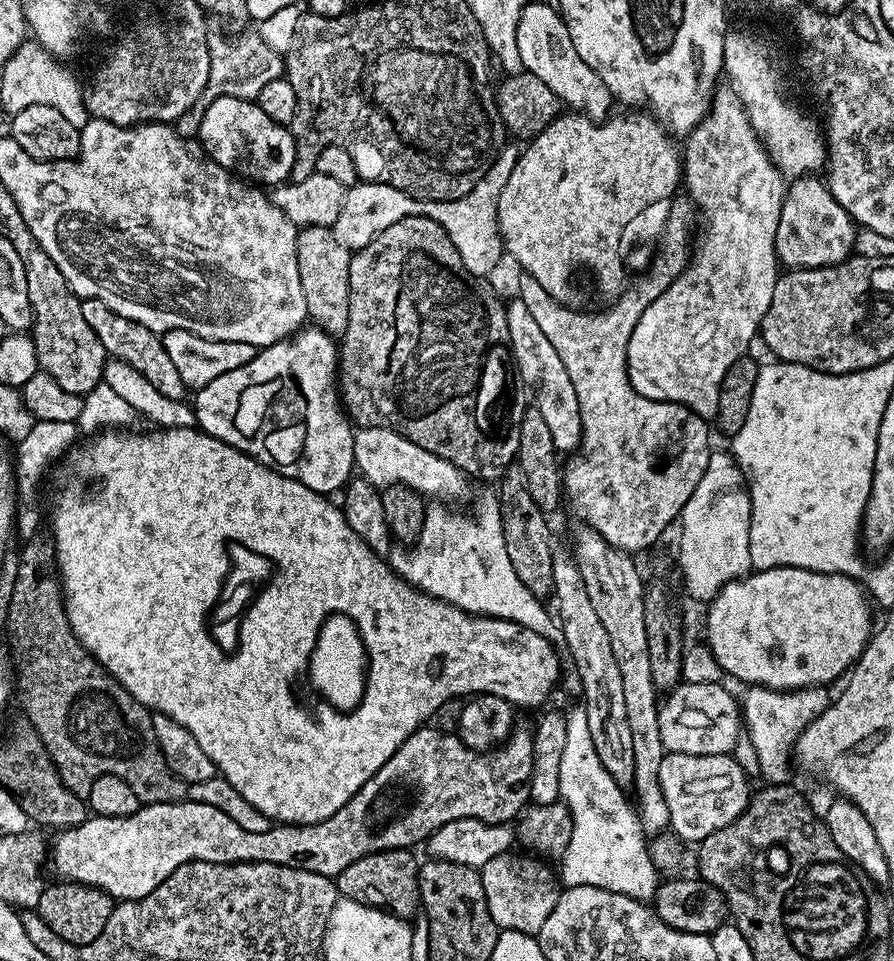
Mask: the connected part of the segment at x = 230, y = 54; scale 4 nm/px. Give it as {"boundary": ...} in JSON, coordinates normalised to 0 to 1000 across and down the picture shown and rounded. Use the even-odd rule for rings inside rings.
{"boundary":[[[285,32],[276,33],[264,35],[261,42],[254,42],[253,39],[242,37],[242,35],[234,36],[235,77],[228,91],[229,105],[242,104],[245,100],[261,100],[285,105],[294,84],[319,78],[319,59],[314,55],[302,52]]]}

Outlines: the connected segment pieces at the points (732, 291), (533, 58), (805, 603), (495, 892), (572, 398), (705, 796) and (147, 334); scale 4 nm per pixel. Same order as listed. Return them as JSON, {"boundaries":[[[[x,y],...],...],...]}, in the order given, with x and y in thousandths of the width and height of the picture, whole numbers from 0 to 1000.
{"boundaries":[[[[817,89],[802,91],[792,122],[770,138],[767,149],[763,154],[763,187],[787,224],[787,242],[780,254],[777,251],[770,277],[760,289],[718,323],[718,331],[714,331],[714,339],[705,348],[700,377],[707,404],[714,410],[767,422],[792,439],[803,431],[803,410],[812,385],[838,365],[866,310],[870,286],[868,248],[875,241],[872,224],[879,184],[865,169],[843,131],[839,131],[832,107]]],[[[593,2],[579,19],[577,43],[583,72],[606,81],[606,85],[611,85],[611,89],[624,98],[628,106],[640,111],[636,113],[668,127],[680,124],[686,116],[687,101],[673,81],[669,81],[669,77],[660,73],[651,60],[647,60],[647,52],[642,52],[642,44],[638,44],[638,31],[630,17],[616,3],[613,4]]],[[[896,591],[838,594],[837,598],[808,610],[791,633],[792,646],[787,649],[792,657],[790,670],[796,675],[808,699],[829,708],[832,714],[883,718],[930,713],[930,708],[938,709],[957,690],[978,657],[978,629],[961,604]]],[[[566,886],[544,897],[537,904],[545,946],[558,967],[600,974],[623,942],[628,929],[625,915],[610,896],[575,888]]],[[[582,309],[567,315],[567,342],[570,343],[574,378],[581,394],[600,407],[598,425],[611,435],[611,444],[620,456],[623,471],[643,471],[653,455],[651,447],[651,431],[647,427],[647,410],[642,410],[642,398],[638,398],[638,389],[633,389],[633,381],[629,381],[629,373],[620,363],[615,354],[603,342],[602,335],[594,329],[593,323]]],[[[744,783],[739,800],[736,801],[736,814],[748,844],[751,865],[762,875],[765,873],[782,876],[808,864],[808,860],[817,860],[821,851],[826,851],[837,842],[837,812],[838,804],[826,794],[822,786],[782,787]]],[[[91,311],[89,317],[92,318],[92,331],[96,331],[101,343],[110,348],[117,367],[124,374],[141,377],[150,385],[154,385],[154,389],[159,389],[159,393],[163,393],[163,398],[168,398],[172,406],[186,410],[186,414],[207,415],[208,405],[204,398],[204,389],[195,385],[195,377],[190,377],[190,368],[186,368],[183,355],[176,347],[169,345],[163,339],[145,331],[136,331],[136,327],[123,323],[123,318],[119,318],[119,314],[113,312]]]]}

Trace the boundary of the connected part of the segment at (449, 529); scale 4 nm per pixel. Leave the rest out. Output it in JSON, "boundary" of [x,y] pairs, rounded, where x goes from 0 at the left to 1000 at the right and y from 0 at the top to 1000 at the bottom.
{"boundary":[[[554,523],[544,525],[534,535],[532,545],[497,529],[480,528],[474,534],[472,556],[463,569],[460,573],[445,574],[442,579],[447,588],[442,588],[441,594],[461,611],[487,620],[489,624],[498,624],[529,641],[562,643],[598,658],[613,656],[617,645],[620,649],[619,638],[613,638],[604,630],[607,627],[579,606],[579,597],[575,597],[570,576],[566,576],[559,531]]]}

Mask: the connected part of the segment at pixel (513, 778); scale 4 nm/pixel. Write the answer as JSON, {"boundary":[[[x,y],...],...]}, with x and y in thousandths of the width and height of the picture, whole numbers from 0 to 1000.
{"boundary":[[[475,755],[469,758],[463,764],[459,764],[454,768],[454,772],[450,772],[450,776],[431,795],[415,807],[406,818],[400,822],[400,826],[396,826],[396,830],[391,830],[391,835],[387,835],[387,839],[383,839],[383,843],[378,843],[369,851],[365,851],[355,857],[313,857],[305,860],[302,864],[298,864],[293,868],[284,868],[280,864],[271,864],[271,860],[266,860],[266,855],[260,854],[255,848],[248,847],[248,843],[239,843],[239,839],[230,839],[223,837],[209,830],[201,834],[199,837],[163,837],[154,842],[150,847],[145,847],[141,851],[119,851],[117,849],[100,848],[97,853],[93,853],[87,860],[82,862],[73,862],[66,867],[67,870],[63,875],[57,875],[56,878],[56,903],[64,907],[64,913],[75,914],[82,920],[95,920],[96,923],[112,924],[121,932],[130,939],[141,937],[158,937],[168,931],[178,920],[180,920],[187,912],[195,909],[195,905],[199,905],[199,901],[204,901],[214,895],[225,895],[226,897],[239,897],[240,899],[270,899],[271,897],[302,897],[311,901],[324,901],[326,903],[337,903],[338,905],[347,905],[351,909],[360,909],[372,914],[379,913],[386,905],[387,901],[391,901],[391,897],[396,897],[400,893],[405,893],[415,887],[431,887],[432,884],[441,884],[442,882],[460,883],[461,878],[478,875],[479,871],[484,866],[491,864],[499,855],[508,855],[512,851],[530,851],[538,853],[545,857],[567,857],[576,854],[578,850],[587,844],[588,838],[592,836],[591,819],[593,818],[593,807],[595,798],[597,797],[597,776],[595,775],[595,762],[592,759],[574,757],[572,765],[568,766],[558,776],[551,777],[547,781],[532,781],[521,777],[510,764],[504,761],[491,762],[484,755]]]}

